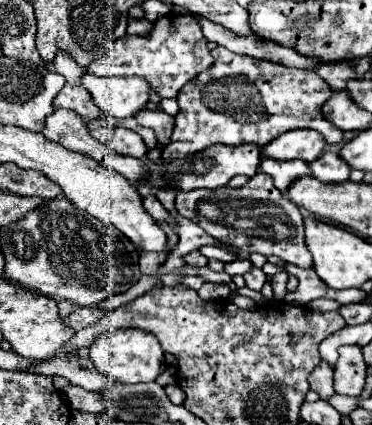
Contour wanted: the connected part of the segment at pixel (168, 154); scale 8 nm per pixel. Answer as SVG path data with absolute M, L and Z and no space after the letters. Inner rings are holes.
M212 51L212 57L214 63L210 71L196 75L176 97L180 111L176 115L176 127L170 145L164 147L162 153L164 161L182 159L182 155L198 153L216 143L254 143L262 147L278 135L294 129L314 129L326 137L324 141L328 145L342 143L344 133L322 115L322 103L330 99L332 89L313 70L287 68L258 59L242 59L240 55L222 51ZM248 75L250 81L254 81L256 91L224 91L224 77L238 81Z

